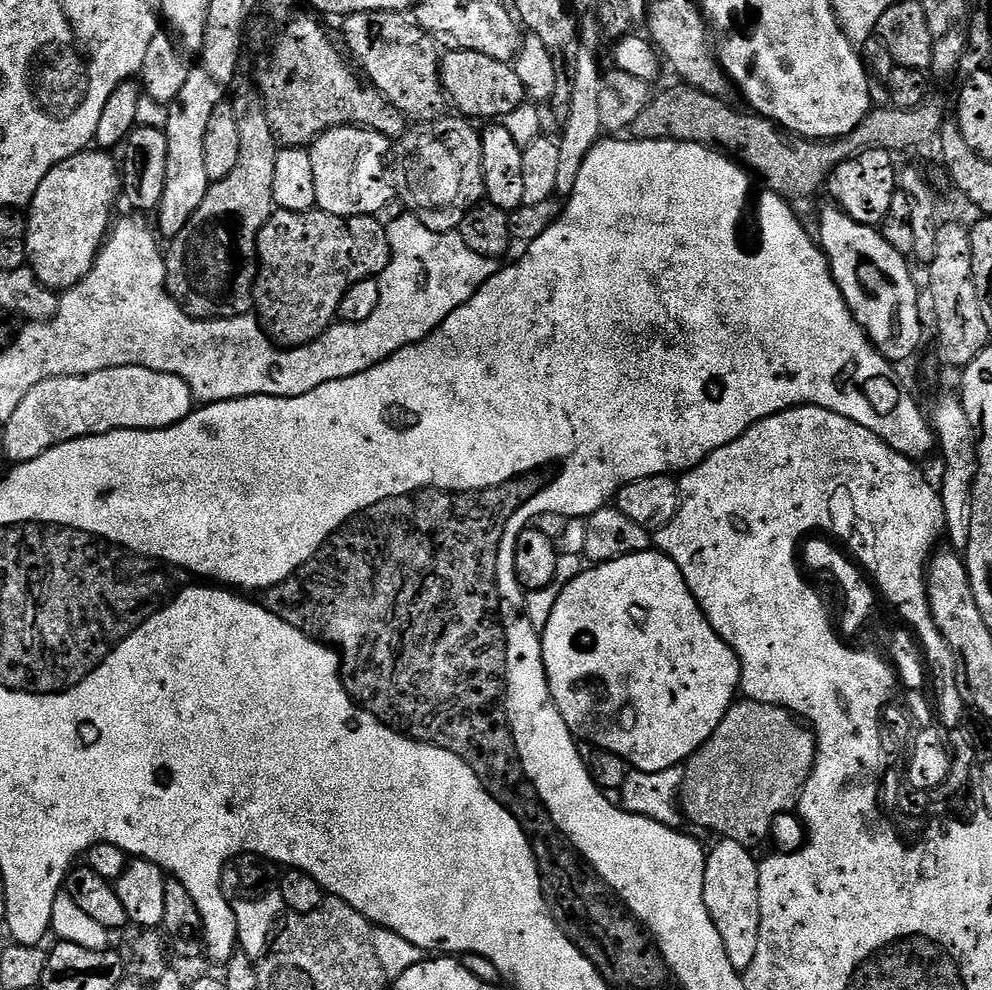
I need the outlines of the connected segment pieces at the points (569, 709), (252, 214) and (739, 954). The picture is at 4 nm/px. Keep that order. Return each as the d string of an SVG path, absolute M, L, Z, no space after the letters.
M659 550L630 554L626 558L585 567L580 576L574 578L574 582L570 582L566 590L562 590L558 602L554 602L554 614L550 614L550 622L546 622L540 645L544 655L544 672L548 675L548 689L553 702L556 703L556 709L562 714L573 736L594 744L597 748L605 748L608 752L618 754L637 772L661 772L681 767L708 741L710 734L718 730L722 718L732 708L741 687L740 660L732 647L714 630L714 626L710 626L690 586L686 586L682 570L678 570L671 558Z
M263 107L248 108L245 112L239 113L240 121L238 122L238 166L234 166L231 174L226 174L226 178L215 181L209 187L208 192L202 198L202 206L198 206L198 210L194 210L194 214L190 218L190 222L186 222L186 226L182 226L182 230L176 236L171 237L169 246L166 248L166 286L168 293L174 298L174 302L178 302L180 309L187 314L193 316L195 320L229 320L230 318L238 318L239 316L247 316L254 308L254 290L256 289L256 275L260 269L260 259L258 258L258 234L262 230L262 226L266 226L266 222L272 217L274 211L274 162L276 161L276 153L278 145L274 134L270 130L270 122L266 118Z
M721 839L716 849L707 853L704 861L704 901L706 910L718 926L718 934L722 934L722 946L726 946L726 958L736 967L737 972L744 973L754 962L754 954L758 951L758 934L760 933L760 907L758 906L758 874L760 865L757 857L752 857L745 845L733 840Z

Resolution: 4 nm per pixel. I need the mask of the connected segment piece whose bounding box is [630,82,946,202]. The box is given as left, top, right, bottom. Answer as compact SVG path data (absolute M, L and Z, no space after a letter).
M683 82L677 83L677 85L677 88L668 88L665 92L657 91L653 95L646 110L642 110L642 114L638 114L638 118L634 118L630 129L631 135L635 139L643 141L677 140L687 144L714 146L715 151L735 160L741 168L749 173L757 172L768 183L765 184L767 191L777 192L789 202L804 200L807 196L814 195L819 188L821 191L827 185L834 169L842 166L842 162L850 162L850 158L858 158L858 154L866 154L866 150L886 150L893 154L899 154L899 152L908 152L911 148L920 148L923 144L930 143L931 140L933 143L940 135L940 128L946 123L943 106L932 104L933 102L922 103L917 108L910 110L891 106L876 106L862 118L860 125L850 135L839 136L831 142L810 140L797 138L793 133L764 119L759 114L749 114L747 111L736 113L728 100L719 100L702 90L690 88Z

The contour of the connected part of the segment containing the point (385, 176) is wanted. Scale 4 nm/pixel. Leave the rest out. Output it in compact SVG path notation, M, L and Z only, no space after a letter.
M331 128L329 132L323 132L321 136L315 140L310 146L310 162L314 166L314 194L316 195L316 208L326 214L334 214L335 216L376 216L380 211L391 202L392 196L394 200L394 180L390 175L390 160L384 155L390 152L390 141L387 136L372 132L369 128Z

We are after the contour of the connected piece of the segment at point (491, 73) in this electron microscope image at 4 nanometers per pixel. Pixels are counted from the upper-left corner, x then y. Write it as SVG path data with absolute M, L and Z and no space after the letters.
M470 50L443 53L440 61L440 84L444 87L445 97L450 101L451 107L453 104L460 111L457 113L461 117L471 118L473 121L492 122L526 104L522 78L518 78L511 63L486 58L486 54L474 54Z

